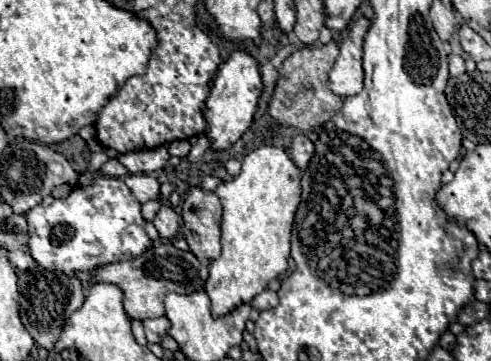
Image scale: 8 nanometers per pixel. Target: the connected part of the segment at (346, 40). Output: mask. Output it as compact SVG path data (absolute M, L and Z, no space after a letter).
M358 18L340 42L340 54L330 72L328 88L338 96L352 96L362 90L362 40L368 30L368 18Z

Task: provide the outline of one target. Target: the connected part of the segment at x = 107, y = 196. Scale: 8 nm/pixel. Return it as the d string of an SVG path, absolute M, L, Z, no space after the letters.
M98 176L92 186L76 186L66 198L54 200L50 206L34 206L26 214L28 222L28 248L32 258L42 266L44 270L60 270L64 274L70 272L88 272L98 268L100 264L126 260L126 258L138 258L144 254L152 240L148 238L144 230L144 218L140 214L140 202L130 194L126 184L118 178L104 178Z

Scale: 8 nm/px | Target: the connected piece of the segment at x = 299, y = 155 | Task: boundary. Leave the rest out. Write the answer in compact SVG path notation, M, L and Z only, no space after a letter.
M304 134L294 136L294 140L292 140L292 144L290 144L290 158L294 160L294 164L296 164L300 170L304 170L304 168L308 166L312 154L314 154L314 144L312 144Z

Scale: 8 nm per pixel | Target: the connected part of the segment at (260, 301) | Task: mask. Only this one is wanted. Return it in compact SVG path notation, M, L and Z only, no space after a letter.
M264 290L262 294L258 294L254 298L254 302L251 302L252 306L256 306L258 310L270 310L270 308L276 308L278 306L278 294L274 290Z

